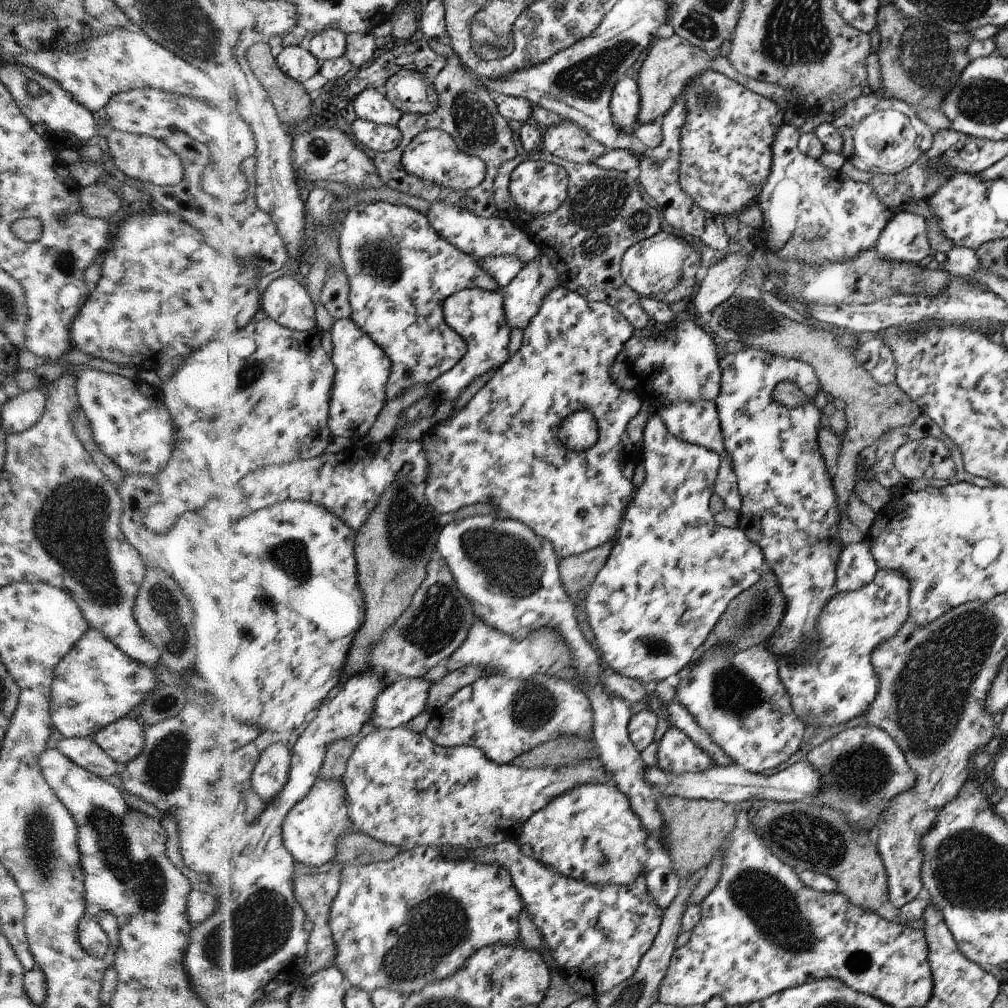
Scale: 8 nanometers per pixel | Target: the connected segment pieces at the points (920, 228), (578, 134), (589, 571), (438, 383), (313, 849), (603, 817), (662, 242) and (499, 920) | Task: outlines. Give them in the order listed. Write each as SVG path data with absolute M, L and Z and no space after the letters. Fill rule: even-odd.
M902 209L894 213L877 241L878 254L888 260L918 264L932 254L924 216Z
M561 119L558 124L541 129L541 146L548 150L550 154L565 159L570 163L594 163L596 158L600 158L606 152L606 148L600 142L588 137L584 129L573 121Z
M614 536L606 544L560 560L560 580L566 594L574 598L581 589L587 589L594 583L594 578L602 571L606 560L612 555L616 539L617 536Z
M468 288L446 300L446 320L456 332L464 336L469 344L469 352L458 367L427 385L427 397L434 398L438 402L438 406L448 404L446 401L454 401L456 404L460 394L470 386L476 377L489 371L497 371L510 358L507 348L512 329L505 322L504 307L505 294L502 289L488 292L482 288Z
M320 779L313 792L292 808L283 829L287 848L294 854L296 861L314 868L322 868L337 861L342 836L355 830L354 822L350 818L346 788L344 781L341 783L336 780Z
M588 782L550 800L545 808L536 812L528 823L524 824L523 832L517 841L530 845L531 857L534 860L546 864L562 876L584 880L586 884L594 886L628 886L638 880L638 876L645 874L642 870L650 854L646 846L646 836L648 832L642 826L640 816L636 816L630 798L620 788L608 782Z
M668 232L646 238L625 253L621 261L621 275L630 288L641 296L650 296L666 302L682 301L692 294L692 286L696 286L696 272L700 270L700 253L694 250L684 238Z
M422 846L414 850L398 851L390 861L378 861L377 863L346 865L342 872L342 889L336 898L332 908L330 926L334 930L334 940L338 948L337 965L345 973L349 986L362 988L373 993L380 988L392 988L409 996L424 990L428 984L446 980L454 976L456 972L462 972L466 968L472 956L486 946L502 944L512 946L518 942L518 914L522 910L521 894L513 883L512 874L504 866L488 862L483 864L480 861L473 861L468 858L461 860L448 859L442 855L442 848L436 846Z

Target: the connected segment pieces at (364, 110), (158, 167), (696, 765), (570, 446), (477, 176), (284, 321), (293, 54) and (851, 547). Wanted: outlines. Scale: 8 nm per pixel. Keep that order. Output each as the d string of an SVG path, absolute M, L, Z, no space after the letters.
M376 88L362 92L354 102L359 119L373 121L380 125L398 126L400 120L404 118L405 113Z
M107 129L103 134L106 151L120 172L130 178L149 184L160 184L161 187L177 186L184 180L184 168L181 159L162 140L146 134L128 133L115 129Z
M675 725L669 726L658 742L658 768L668 774L704 772L714 763L706 750L697 746L692 738Z
M580 410L570 416L562 418L558 428L558 440L564 444L566 450L584 452L597 444L599 432L598 425L590 410Z
M441 129L426 130L406 150L403 157L405 170L431 183L451 190L470 190L476 188L484 180L486 164L478 156L470 156L464 152L458 142Z
M280 276L264 292L263 315L294 331L318 329L318 306L303 281Z
M302 46L285 48L277 59L282 70L301 83L322 71L321 61Z
M852 542L842 548L838 556L838 592L858 591L866 587L877 576L879 566L867 542Z

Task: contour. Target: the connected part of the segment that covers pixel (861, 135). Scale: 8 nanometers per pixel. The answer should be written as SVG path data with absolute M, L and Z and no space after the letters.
M870 91L834 115L833 126L844 134L843 155L861 171L897 174L910 167L921 154L932 148L934 130L922 122L914 108L894 98L878 98Z

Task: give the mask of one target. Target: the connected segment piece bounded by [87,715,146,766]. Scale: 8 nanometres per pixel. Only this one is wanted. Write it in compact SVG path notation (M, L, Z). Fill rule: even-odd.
M129 715L87 739L96 742L98 748L102 748L102 752L106 752L114 762L125 766L144 749L145 728L137 717Z

